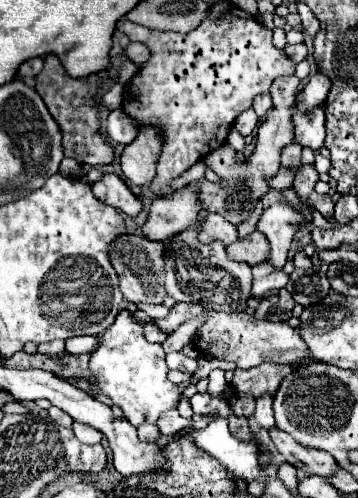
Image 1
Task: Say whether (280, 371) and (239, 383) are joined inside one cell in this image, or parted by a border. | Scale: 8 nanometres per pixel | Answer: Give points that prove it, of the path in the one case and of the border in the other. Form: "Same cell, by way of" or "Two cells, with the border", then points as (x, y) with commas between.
Same cell, by way of (242, 377)

